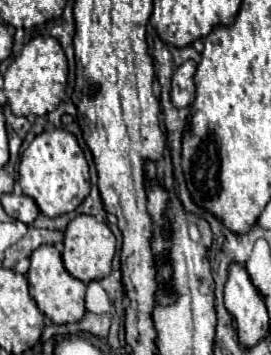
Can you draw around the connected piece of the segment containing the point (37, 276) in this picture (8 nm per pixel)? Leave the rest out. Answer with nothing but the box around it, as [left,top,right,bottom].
[27,246,85,324]

